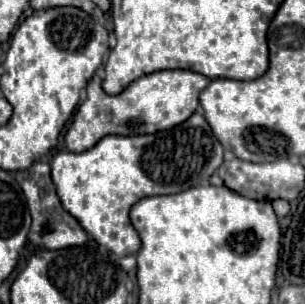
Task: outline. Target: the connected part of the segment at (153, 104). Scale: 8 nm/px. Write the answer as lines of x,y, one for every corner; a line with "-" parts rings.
161,70
131,82
121,94
109,96
101,88
101,78
93,76
87,84
87,96
79,104
73,122
65,132
65,146
69,152
85,152
107,134
137,136
173,128
195,112
199,94
209,82
207,76
191,70

